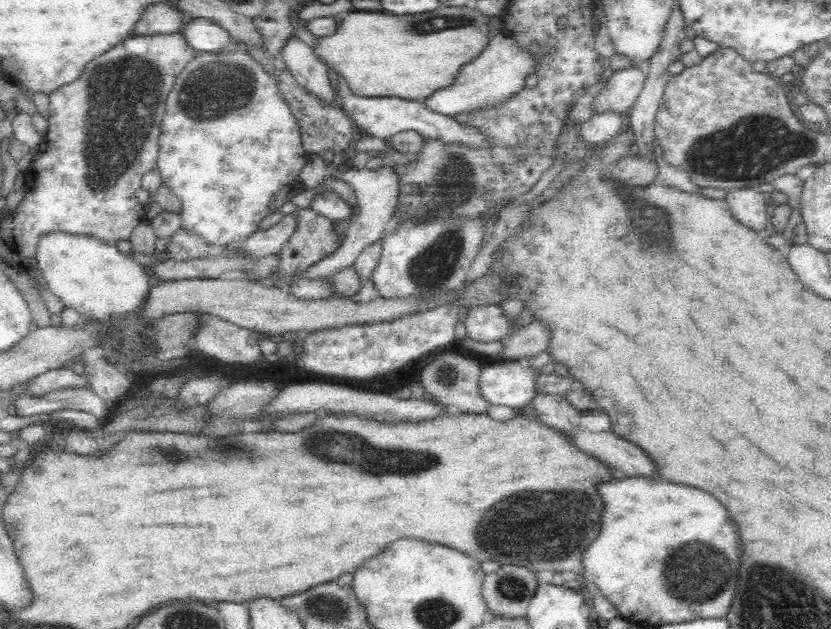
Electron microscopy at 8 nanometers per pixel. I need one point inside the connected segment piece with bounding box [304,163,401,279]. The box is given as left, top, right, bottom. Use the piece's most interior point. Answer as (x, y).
(377, 191)

